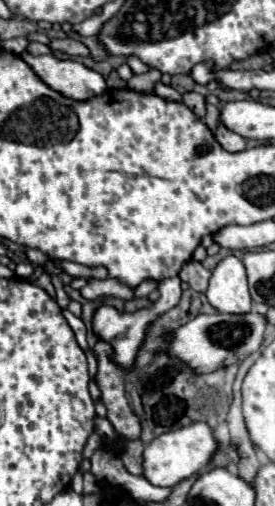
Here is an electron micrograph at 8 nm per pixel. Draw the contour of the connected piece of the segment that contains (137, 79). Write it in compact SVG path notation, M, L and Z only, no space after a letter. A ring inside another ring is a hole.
M147 71L143 75L135 75L129 79L129 87L137 93L155 93L155 71Z

